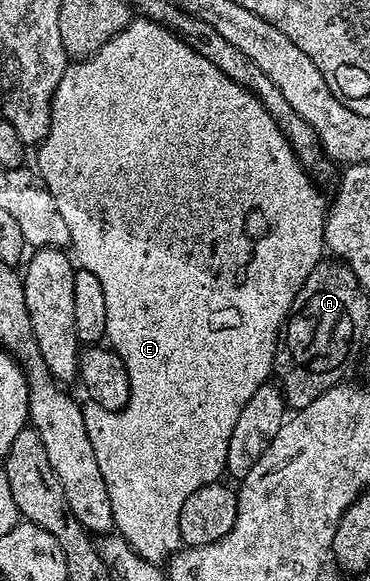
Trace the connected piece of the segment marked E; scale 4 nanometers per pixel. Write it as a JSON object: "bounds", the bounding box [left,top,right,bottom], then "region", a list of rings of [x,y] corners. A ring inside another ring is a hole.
{"bounds":[36,16,328,564],"region":[[[141,16],[135,17],[118,35],[112,36],[102,48],[90,57],[67,65],[64,76],[60,80],[52,100],[50,135],[42,141],[41,146],[37,147],[36,154],[38,154],[37,173],[42,175],[48,192],[52,192],[52,200],[56,200],[56,208],[60,208],[60,216],[64,216],[64,224],[68,224],[70,246],[72,247],[72,254],[76,259],[77,265],[81,269],[92,272],[92,276],[96,276],[96,280],[100,280],[100,288],[104,288],[104,312],[106,313],[105,341],[108,343],[109,349],[118,355],[119,360],[122,361],[123,368],[126,369],[128,374],[130,395],[128,396],[128,404],[124,409],[109,410],[108,408],[100,408],[100,404],[92,401],[87,401],[82,406],[84,428],[88,428],[88,440],[92,440],[92,448],[96,452],[96,460],[100,463],[100,472],[104,475],[104,484],[108,486],[108,500],[112,502],[114,530],[121,534],[124,540],[128,540],[128,544],[132,544],[132,548],[144,560],[155,564],[162,564],[169,559],[171,554],[178,553],[183,545],[180,536],[179,519],[184,500],[187,500],[188,496],[192,495],[192,492],[202,485],[217,482],[227,473],[226,457],[228,456],[228,444],[232,437],[232,430],[236,425],[236,420],[239,419],[244,404],[247,404],[248,400],[252,399],[252,394],[262,384],[267,383],[267,380],[271,377],[274,368],[274,349],[278,343],[278,336],[282,333],[282,324],[292,308],[292,300],[296,300],[296,292],[300,292],[302,285],[314,274],[316,266],[319,262],[323,261],[328,202],[327,199],[326,202],[322,199],[321,192],[314,187],[313,180],[306,175],[309,174],[307,167],[303,166],[297,156],[294,155],[294,150],[290,146],[289,140],[282,135],[282,130],[276,124],[276,120],[272,120],[272,116],[266,111],[264,104],[260,104],[257,96],[250,93],[249,90],[245,90],[240,84],[236,84],[228,76],[224,76],[224,72],[220,72],[220,68],[216,68],[216,64],[204,60],[204,56],[200,56],[200,52],[192,49],[186,41],[173,34],[167,26],[162,25],[161,22],[151,22],[150,19]]]}

